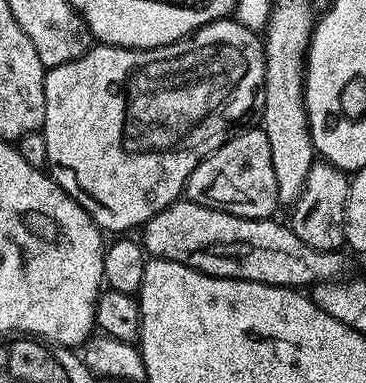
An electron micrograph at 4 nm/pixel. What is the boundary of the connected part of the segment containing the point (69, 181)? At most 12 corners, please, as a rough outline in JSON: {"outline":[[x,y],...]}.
{"outline":[[236,19],[45,70],[45,165],[106,234],[258,108]]}

